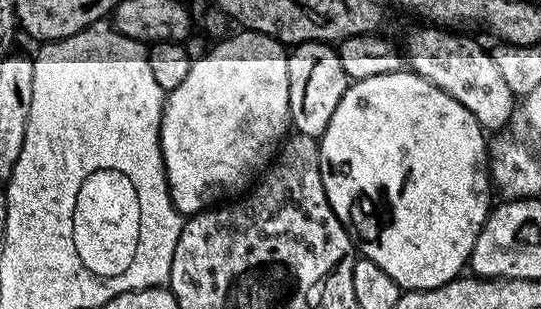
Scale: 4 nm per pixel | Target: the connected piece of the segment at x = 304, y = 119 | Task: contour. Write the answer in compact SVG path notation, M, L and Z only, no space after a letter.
M329 42L299 44L288 53L289 57L289 118L297 132L320 137L335 114L335 106L343 98L351 83L343 62L339 62L336 47Z

